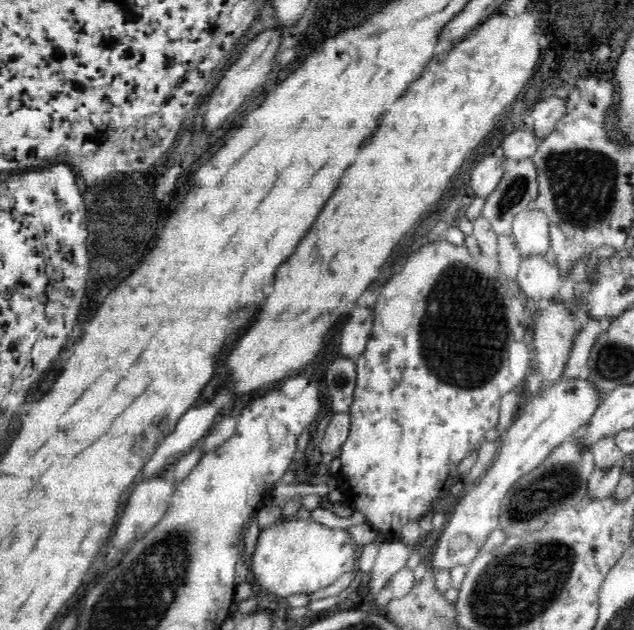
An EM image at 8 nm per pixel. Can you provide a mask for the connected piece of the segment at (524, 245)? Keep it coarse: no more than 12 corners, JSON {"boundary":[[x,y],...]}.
{"boundary":[[538,207],[514,216],[522,259],[544,256],[548,216]]}

